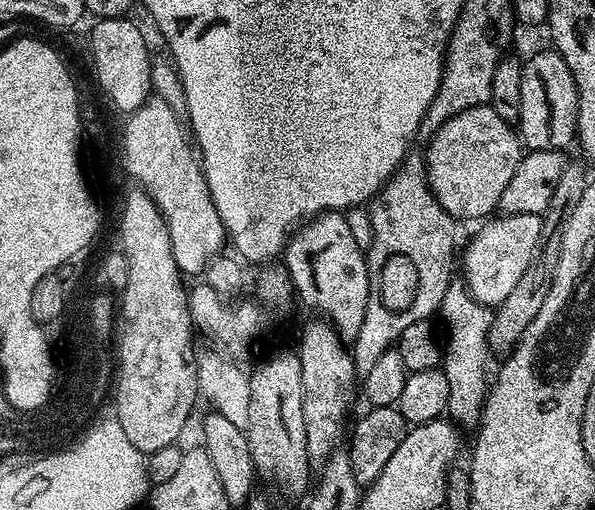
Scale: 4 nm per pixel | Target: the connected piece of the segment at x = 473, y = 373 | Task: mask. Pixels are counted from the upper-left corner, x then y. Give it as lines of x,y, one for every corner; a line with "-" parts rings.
452,280
443,297
443,303
439,306
438,313
443,314
443,326
447,329
441,363
443,375
449,380
446,417
459,428
464,428
463,426
478,427
483,417
483,404
487,400
489,389
487,337
491,327
492,307
483,306
478,302
468,292
462,281

